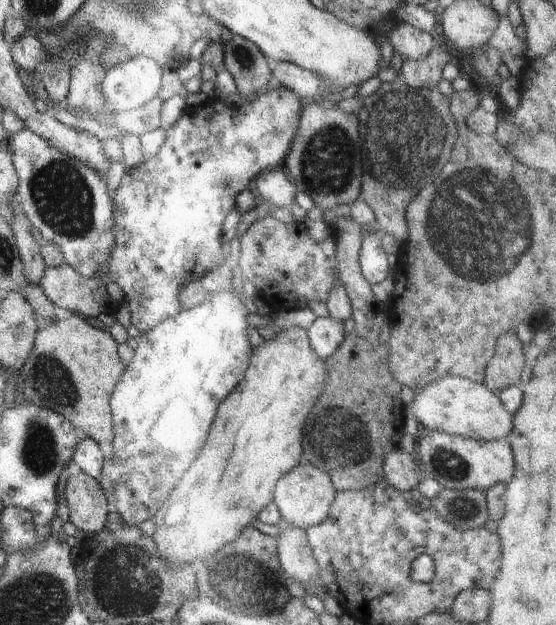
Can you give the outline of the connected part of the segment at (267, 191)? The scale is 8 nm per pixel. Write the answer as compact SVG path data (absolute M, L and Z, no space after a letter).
M279 167L272 171L264 171L258 175L256 189L260 194L260 202L273 207L290 207L294 203L296 187L290 179L284 177L284 169Z

